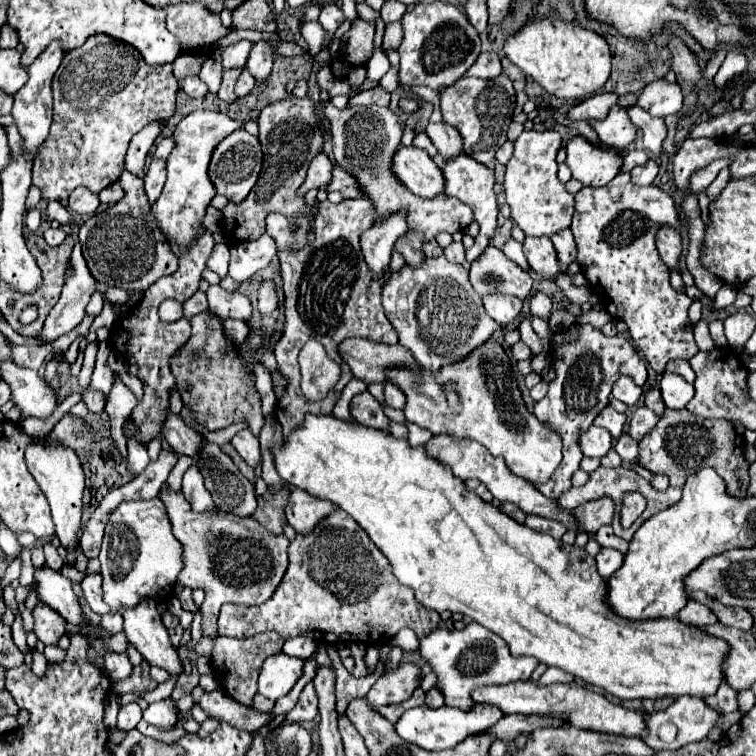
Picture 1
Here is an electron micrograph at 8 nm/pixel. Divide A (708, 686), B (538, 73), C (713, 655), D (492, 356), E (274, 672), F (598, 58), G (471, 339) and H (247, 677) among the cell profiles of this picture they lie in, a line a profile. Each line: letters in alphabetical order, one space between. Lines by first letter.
A C
B F
D
E
G
H

